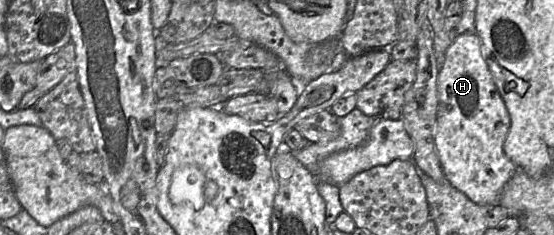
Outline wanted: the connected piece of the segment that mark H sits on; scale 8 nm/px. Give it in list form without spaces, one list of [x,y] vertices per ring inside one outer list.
[[[455,29],[455,39],[447,49],[438,75],[435,143],[448,182],[477,204],[498,204],[504,186],[516,172],[517,166],[504,153],[504,142],[509,128],[510,115],[484,60],[480,37],[475,31],[456,34]]]

